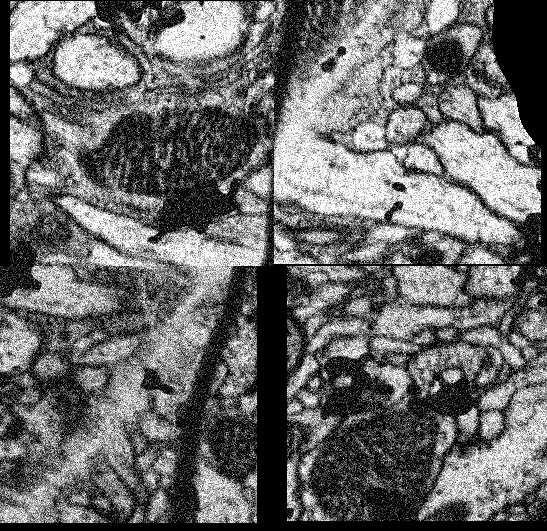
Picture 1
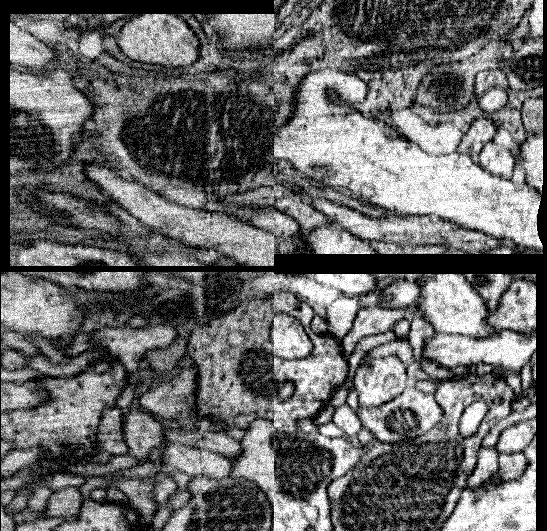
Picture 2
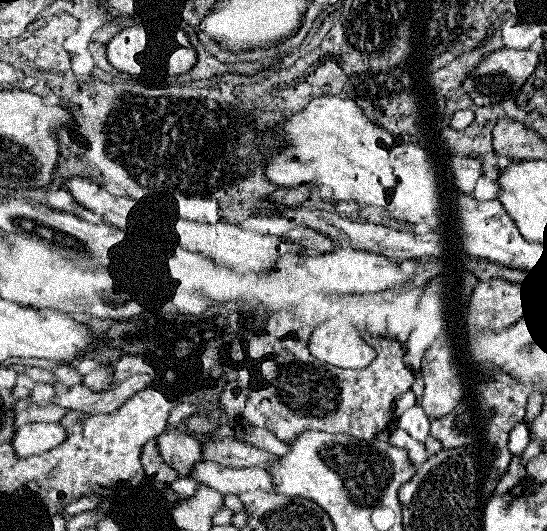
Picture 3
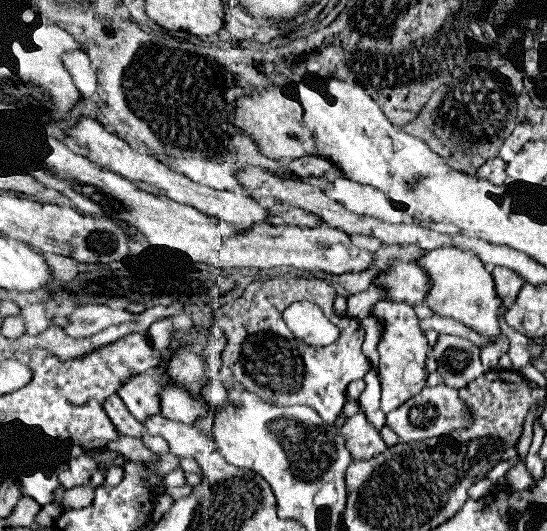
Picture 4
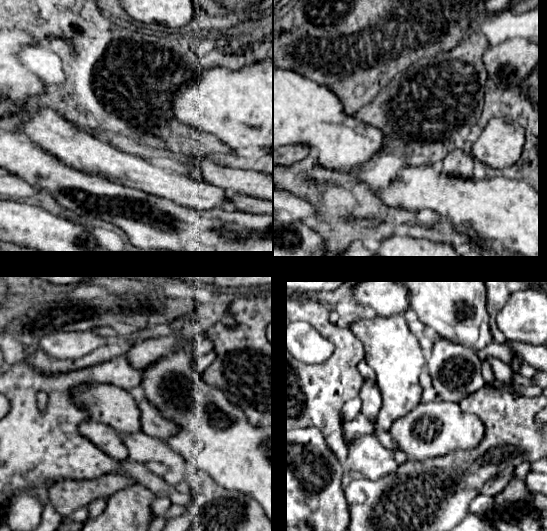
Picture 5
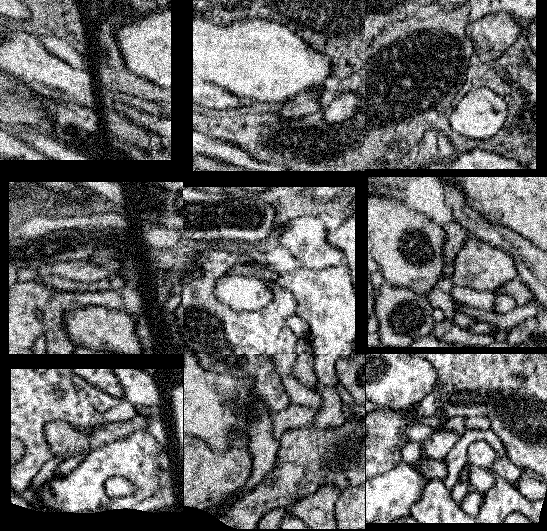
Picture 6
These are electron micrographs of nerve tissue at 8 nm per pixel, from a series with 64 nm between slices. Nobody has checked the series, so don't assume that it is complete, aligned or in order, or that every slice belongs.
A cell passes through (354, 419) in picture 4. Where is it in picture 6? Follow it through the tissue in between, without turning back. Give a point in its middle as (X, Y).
(329, 415)

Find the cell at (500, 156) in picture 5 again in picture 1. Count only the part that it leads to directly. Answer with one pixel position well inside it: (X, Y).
(421, 159)

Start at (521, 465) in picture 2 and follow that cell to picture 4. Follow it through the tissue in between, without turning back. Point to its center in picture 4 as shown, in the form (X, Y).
(519, 477)

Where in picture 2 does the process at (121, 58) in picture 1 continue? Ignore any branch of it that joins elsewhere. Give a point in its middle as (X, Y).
(157, 38)

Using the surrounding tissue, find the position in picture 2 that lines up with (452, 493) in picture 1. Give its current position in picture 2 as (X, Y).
(470, 526)

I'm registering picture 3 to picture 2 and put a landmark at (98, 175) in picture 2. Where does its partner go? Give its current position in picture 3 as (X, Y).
(93, 195)

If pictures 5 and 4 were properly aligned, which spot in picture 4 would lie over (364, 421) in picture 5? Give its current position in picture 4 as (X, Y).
(362, 404)

